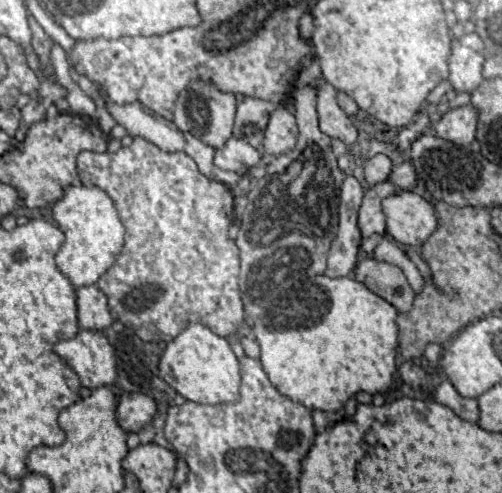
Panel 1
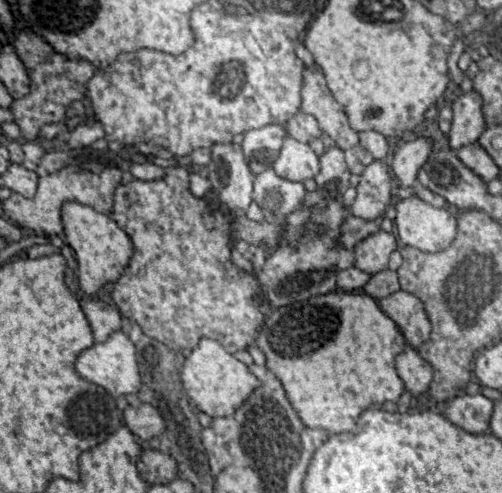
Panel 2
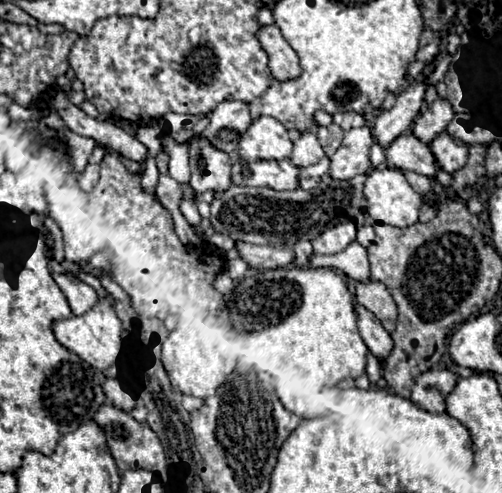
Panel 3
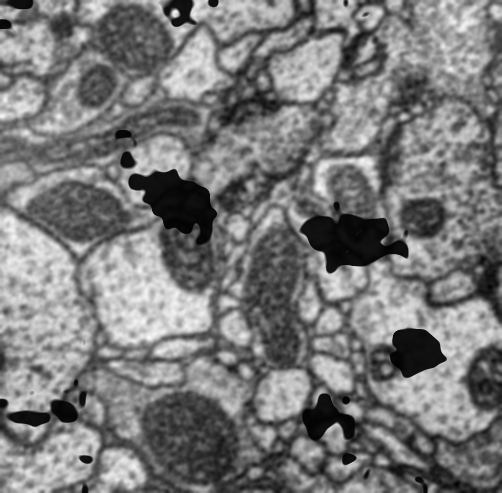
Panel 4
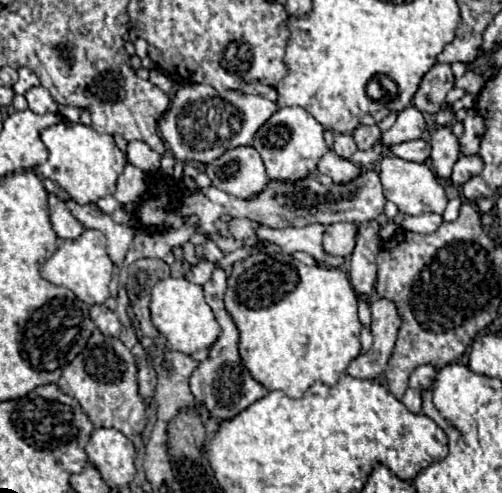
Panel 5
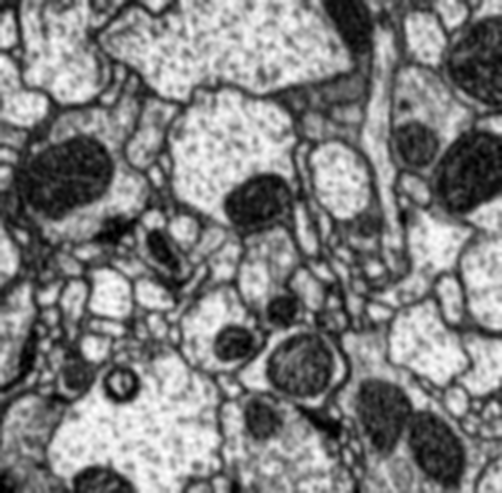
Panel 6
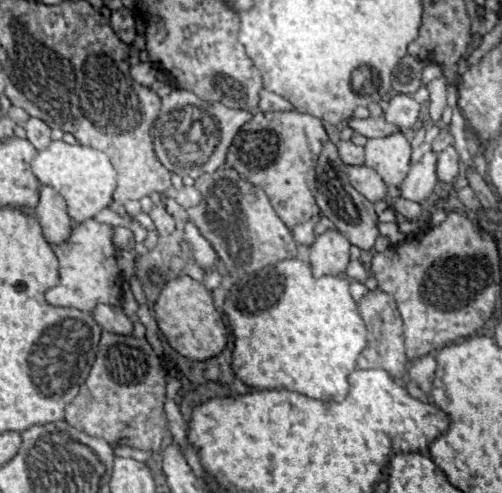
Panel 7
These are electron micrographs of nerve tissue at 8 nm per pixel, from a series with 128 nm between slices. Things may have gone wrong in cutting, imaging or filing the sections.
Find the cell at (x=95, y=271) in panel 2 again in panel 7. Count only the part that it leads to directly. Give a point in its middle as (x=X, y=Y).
(x=85, y=178)

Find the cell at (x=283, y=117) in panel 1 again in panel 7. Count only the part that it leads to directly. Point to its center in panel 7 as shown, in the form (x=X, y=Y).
(x=278, y=151)

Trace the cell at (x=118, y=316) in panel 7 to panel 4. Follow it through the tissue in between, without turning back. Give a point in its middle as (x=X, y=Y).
(x=138, y=89)

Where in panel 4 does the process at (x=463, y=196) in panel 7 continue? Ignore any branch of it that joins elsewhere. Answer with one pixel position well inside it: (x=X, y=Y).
(x=284, y=394)

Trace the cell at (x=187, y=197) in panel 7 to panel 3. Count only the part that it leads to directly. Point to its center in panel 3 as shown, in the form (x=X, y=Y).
(x=251, y=216)

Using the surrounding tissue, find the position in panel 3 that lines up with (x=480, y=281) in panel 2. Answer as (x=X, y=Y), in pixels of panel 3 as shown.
(x=451, y=261)

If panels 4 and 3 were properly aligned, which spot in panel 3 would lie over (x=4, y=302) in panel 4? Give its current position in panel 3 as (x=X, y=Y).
(x=341, y=491)

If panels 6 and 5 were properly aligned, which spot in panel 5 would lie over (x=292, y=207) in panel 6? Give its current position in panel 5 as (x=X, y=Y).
(x=224, y=281)

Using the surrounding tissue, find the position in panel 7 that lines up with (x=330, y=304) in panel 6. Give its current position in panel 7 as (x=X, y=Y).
(x=179, y=200)

